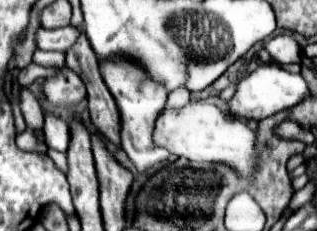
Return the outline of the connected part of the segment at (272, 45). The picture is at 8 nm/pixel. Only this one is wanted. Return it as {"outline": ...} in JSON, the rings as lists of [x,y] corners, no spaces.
{"outline":[[[278,34],[270,38],[264,48],[280,64],[300,64],[300,48],[290,34]]]}

